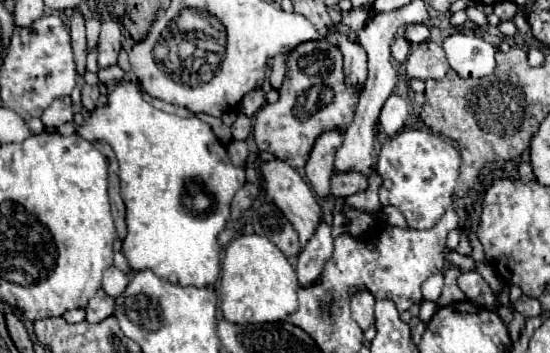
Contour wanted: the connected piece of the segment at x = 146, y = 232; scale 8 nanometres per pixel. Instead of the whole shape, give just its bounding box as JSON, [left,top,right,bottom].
[80,81,245,287]

